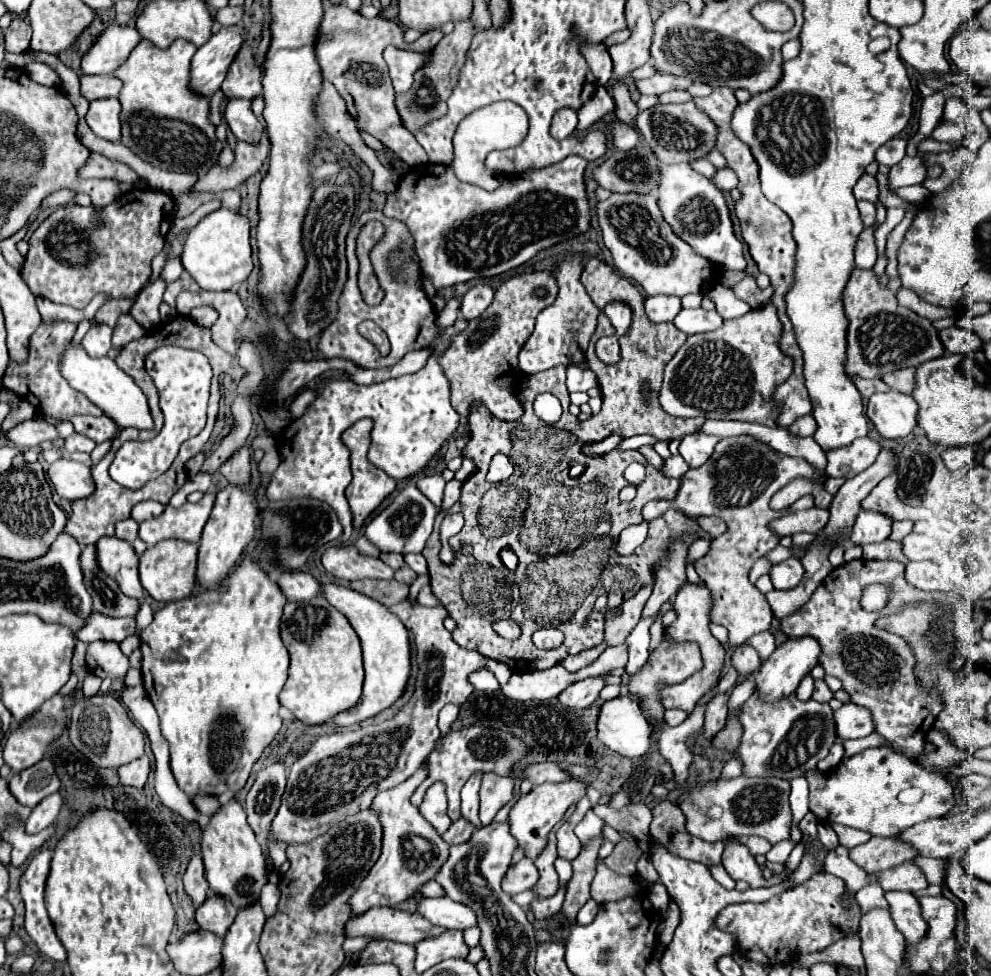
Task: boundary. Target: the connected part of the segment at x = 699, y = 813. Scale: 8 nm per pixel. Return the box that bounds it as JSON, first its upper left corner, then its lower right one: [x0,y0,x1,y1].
[679,777,791,845]

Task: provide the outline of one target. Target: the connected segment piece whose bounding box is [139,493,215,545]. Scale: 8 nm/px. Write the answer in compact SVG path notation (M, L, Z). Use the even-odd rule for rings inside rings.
M205 493L197 503L183 503L177 509L165 505L165 511L159 517L139 523L139 539L147 545L155 545L161 539L181 539L197 543L201 531L209 519L209 513L215 503L215 493Z

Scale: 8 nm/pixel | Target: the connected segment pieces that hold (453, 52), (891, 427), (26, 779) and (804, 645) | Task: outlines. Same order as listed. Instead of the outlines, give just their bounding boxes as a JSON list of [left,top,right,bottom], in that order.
[[395,21,475,135],[867,391,917,439],[9,759,61,807],[757,637,821,701]]

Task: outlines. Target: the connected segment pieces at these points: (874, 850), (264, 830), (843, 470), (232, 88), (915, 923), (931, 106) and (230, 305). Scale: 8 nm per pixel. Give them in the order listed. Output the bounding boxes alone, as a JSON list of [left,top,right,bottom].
[[849,837,917,873],[245,763,287,837],[825,437,881,479],[221,45,263,101],[885,891,927,943],[907,83,975,155],[177,291,245,355]]

